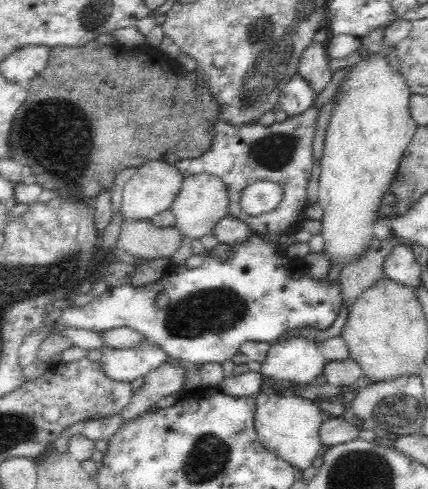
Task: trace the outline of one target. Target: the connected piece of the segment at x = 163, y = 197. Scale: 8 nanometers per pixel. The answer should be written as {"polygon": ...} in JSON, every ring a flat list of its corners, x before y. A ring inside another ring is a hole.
{"polygon":[[151,160,140,165,136,173,125,183,122,189,121,208,119,213,123,219,149,220,157,213,169,210,180,188,183,176,175,165,169,165,162,160]]}

